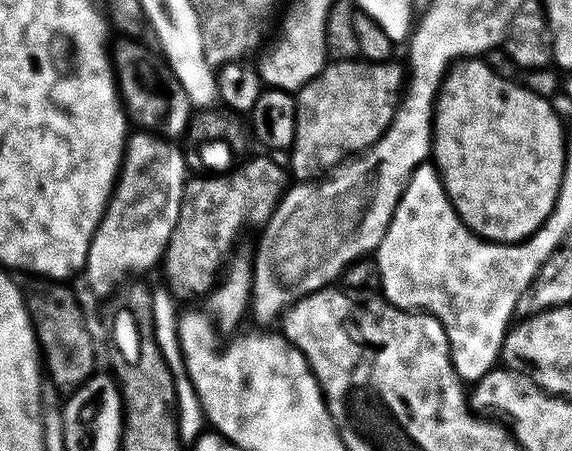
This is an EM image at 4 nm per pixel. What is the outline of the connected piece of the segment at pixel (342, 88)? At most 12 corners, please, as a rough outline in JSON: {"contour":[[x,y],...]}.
{"contour":[[332,60],[295,93],[286,161],[312,182],[383,136],[406,72]]}

